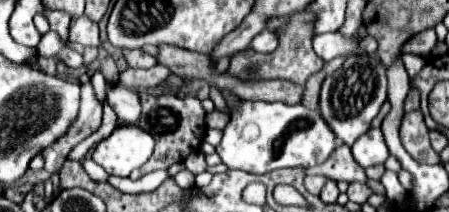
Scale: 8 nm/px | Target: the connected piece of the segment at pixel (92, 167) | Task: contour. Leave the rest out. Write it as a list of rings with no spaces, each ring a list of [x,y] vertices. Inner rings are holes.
[[[86,158],[86,160],[82,162],[82,166],[84,166],[86,174],[88,174],[92,180],[96,180],[96,182],[108,182],[108,174],[106,174],[92,158]]]

